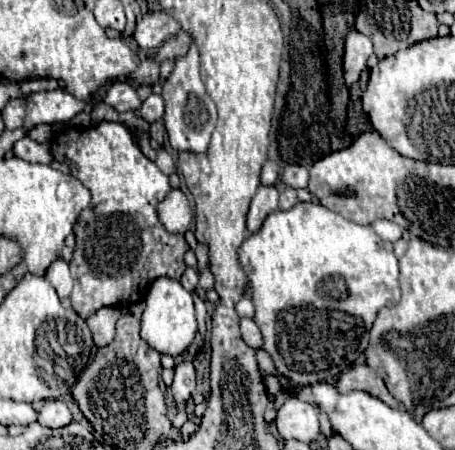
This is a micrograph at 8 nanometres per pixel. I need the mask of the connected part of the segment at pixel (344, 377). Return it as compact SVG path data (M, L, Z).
M366 364L354 366L354 368L346 370L346 372L342 372L336 386L338 386L340 394L346 394L350 390L362 390L366 394L374 394L374 398L386 402L390 408L400 408L400 402L388 392L382 378Z

